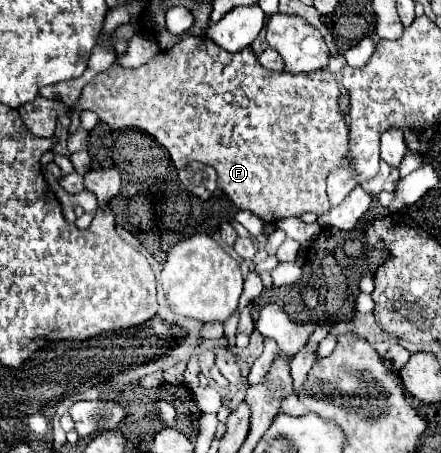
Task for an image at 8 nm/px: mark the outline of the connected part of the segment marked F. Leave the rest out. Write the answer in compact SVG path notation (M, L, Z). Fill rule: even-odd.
M180 38L178 44L158 52L140 68L126 70L114 64L100 72L84 86L80 100L72 108L38 96L36 102L20 106L18 112L28 130L44 138L52 138L58 116L70 116L74 108L94 110L100 120L114 130L128 126L140 128L170 152L176 168L182 168L192 160L210 164L218 174L218 188L240 210L250 210L264 222L276 222L286 216L302 216L304 212L314 212L318 216L328 212L326 176L344 162L344 152L348 150L348 128L338 98L340 86L330 70L308 74L268 72L260 66L252 48L224 52L224 48L218 48L210 38Z

